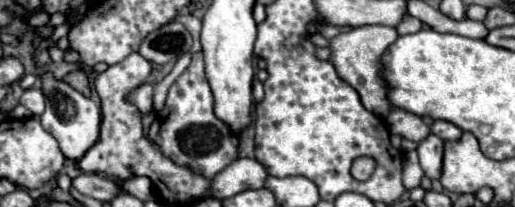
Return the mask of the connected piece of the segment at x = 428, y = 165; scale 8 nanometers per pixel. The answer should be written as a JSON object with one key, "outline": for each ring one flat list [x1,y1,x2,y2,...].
{"outline":[[429,135,417,145,417,153,425,175,429,179,439,179,443,165,443,141,437,135]]}

